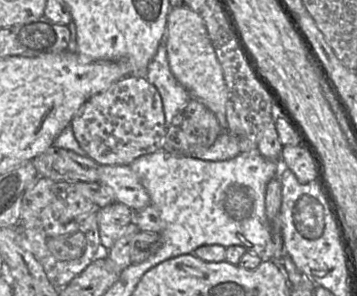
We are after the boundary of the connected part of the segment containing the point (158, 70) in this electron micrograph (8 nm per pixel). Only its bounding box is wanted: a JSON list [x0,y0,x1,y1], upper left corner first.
[145,29,192,127]

